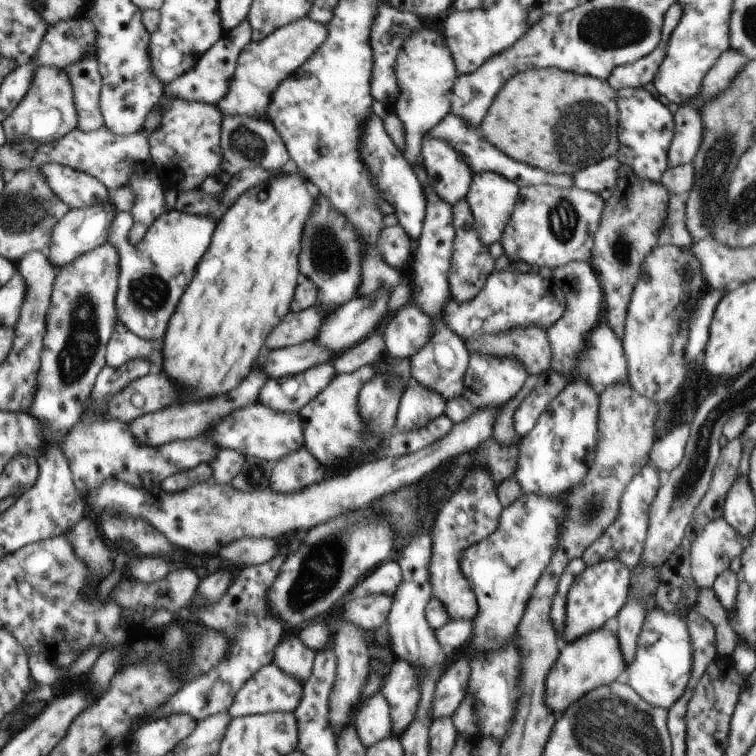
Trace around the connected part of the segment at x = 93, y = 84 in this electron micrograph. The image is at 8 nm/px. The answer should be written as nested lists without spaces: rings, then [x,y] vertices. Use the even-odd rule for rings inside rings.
[[[96,54],[64,68],[72,72],[71,84],[76,84],[76,102],[80,104],[80,130],[97,131],[105,122],[100,110],[102,77]]]

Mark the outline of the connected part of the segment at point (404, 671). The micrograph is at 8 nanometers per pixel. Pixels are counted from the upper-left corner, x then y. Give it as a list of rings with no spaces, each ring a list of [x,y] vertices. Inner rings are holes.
[[[396,658],[381,691],[391,708],[391,734],[400,737],[414,720],[421,697],[416,669],[408,661]]]

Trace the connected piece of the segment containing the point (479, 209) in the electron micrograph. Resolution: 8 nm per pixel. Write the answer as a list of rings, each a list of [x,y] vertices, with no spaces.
[[[485,172],[473,175],[468,194],[465,196],[468,206],[470,206],[474,226],[476,227],[480,242],[488,247],[494,242],[501,240],[501,234],[518,198],[519,186],[516,186],[511,180],[505,179],[496,173]]]

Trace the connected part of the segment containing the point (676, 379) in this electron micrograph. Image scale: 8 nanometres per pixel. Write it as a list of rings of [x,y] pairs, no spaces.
[[[693,244],[688,248],[656,246],[645,258],[643,271],[628,303],[622,342],[628,382],[653,403],[668,403],[682,392],[690,367],[685,361],[689,320],[699,300],[708,292],[708,286]]]

